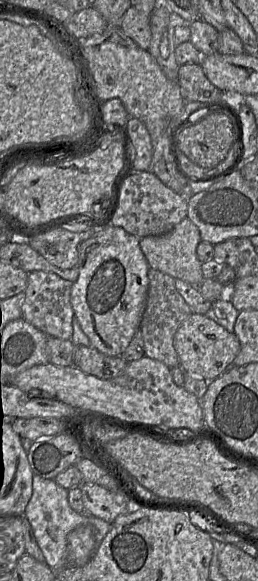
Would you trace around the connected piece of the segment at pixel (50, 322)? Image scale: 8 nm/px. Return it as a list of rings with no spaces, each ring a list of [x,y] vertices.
[[[28,272],[28,283],[24,291],[22,318],[50,337],[71,340],[74,311],[70,303],[72,282],[53,272]]]

